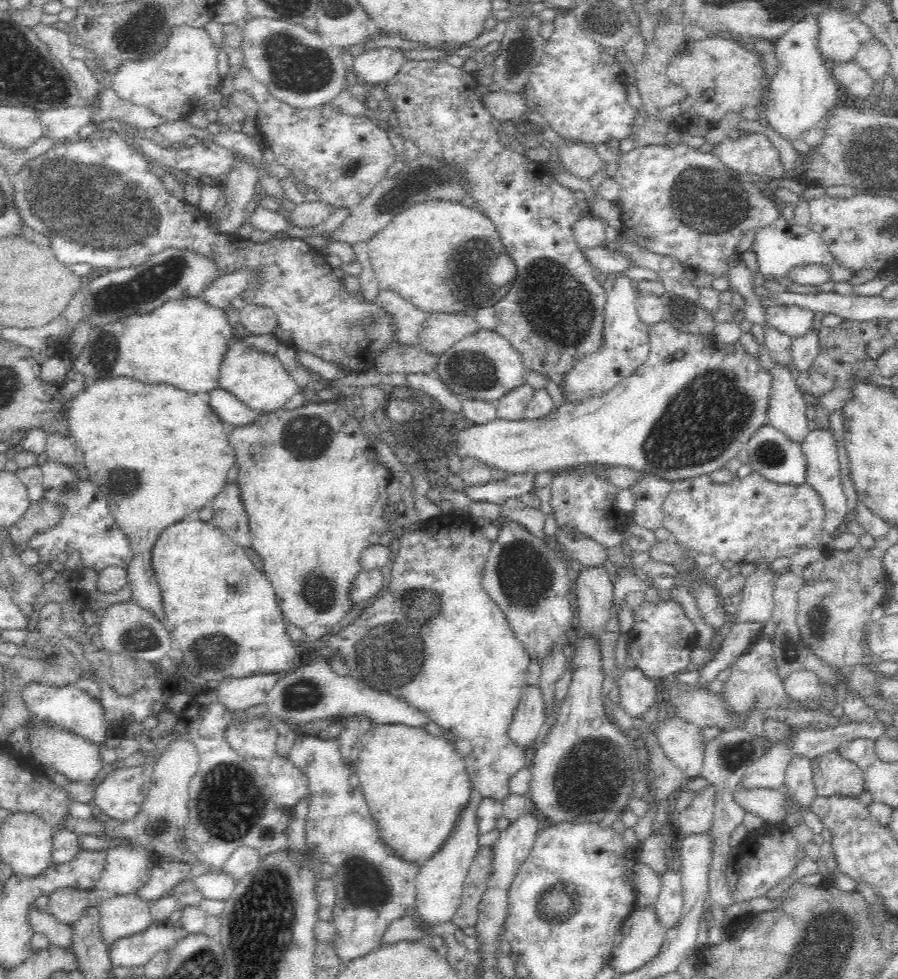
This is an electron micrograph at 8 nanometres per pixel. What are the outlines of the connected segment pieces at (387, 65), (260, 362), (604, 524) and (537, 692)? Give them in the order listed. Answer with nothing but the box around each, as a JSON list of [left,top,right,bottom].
[[352,47,402,88],[219,339,302,413],[550,475,624,548],[509,684,547,747]]

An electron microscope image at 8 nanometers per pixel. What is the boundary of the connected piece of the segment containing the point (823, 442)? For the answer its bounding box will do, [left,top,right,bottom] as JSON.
[801,428,848,534]

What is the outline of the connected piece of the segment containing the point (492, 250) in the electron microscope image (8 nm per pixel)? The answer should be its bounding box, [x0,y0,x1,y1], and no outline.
[367,199,516,314]

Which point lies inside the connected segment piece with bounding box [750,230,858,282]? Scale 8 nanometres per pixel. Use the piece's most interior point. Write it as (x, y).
(776, 251)

